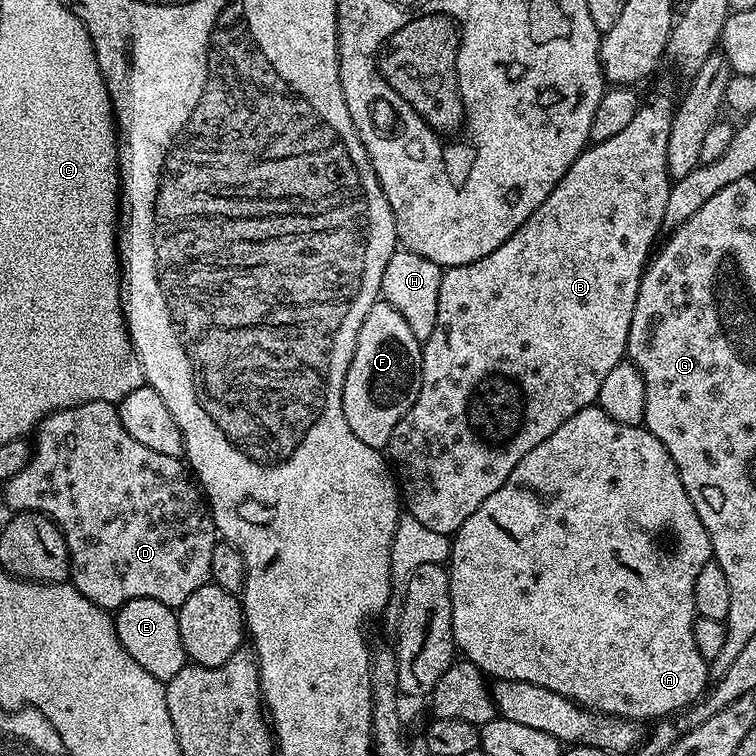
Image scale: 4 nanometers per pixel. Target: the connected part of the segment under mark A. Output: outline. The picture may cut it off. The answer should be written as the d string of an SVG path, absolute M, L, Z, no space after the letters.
M599 406L578 410L578 414L574 414L574 418L566 418L566 422L562 422L562 426L558 426L558 430L554 430L554 434L550 434L550 438L546 438L546 442L538 442L538 446L534 446L534 450L530 450L530 454L526 454L526 458L522 458L522 462L518 462L518 466L514 466L510 478L506 478L506 482L502 482L502 486L498 486L498 490L494 490L494 494L490 494L490 498L486 498L486 502L482 502L482 506L478 506L478 510L474 510L474 514L470 514L470 518L466 518L466 522L462 522L462 526L451 537L451 541L452 554L446 567L450 578L448 593L452 607L452 637L456 640L459 655L479 668L485 677L491 678L493 681L534 682L534 686L546 686L546 690L554 690L554 694L562 694L584 708L591 708L594 712L604 712L608 716L618 716L621 720L637 722L645 722L644 720L656 722L661 718L671 717L673 715L671 712L678 711L677 713L679 713L695 704L709 687L710 664L709 661L702 658L702 654L698 654L698 646L694 646L692 627L697 617L694 606L694 581L698 579L702 566L706 566L712 560L710 538L698 518L698 510L694 510L694 502L690 502L686 486L682 486L682 478L678 474L678 466L674 466L674 458L670 458L666 446L662 446L662 442L658 442L658 438L654 438L654 434L647 428L638 424L626 426L622 422L614 422L614 418L610 418L610 414L603 412Z

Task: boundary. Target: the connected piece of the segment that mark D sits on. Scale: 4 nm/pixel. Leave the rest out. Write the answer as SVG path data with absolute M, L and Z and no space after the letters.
M86 402L82 406L74 406L66 410L58 410L46 417L35 429L34 451L27 464L14 478L3 481L4 504L12 508L13 513L40 512L51 518L60 527L60 533L64 535L68 555L70 557L70 582L90 602L94 602L99 608L115 610L121 608L126 602L134 598L154 598L162 602L167 608L179 610L182 602L198 590L198 586L209 583L210 580L210 554L218 542L216 523L212 520L205 497L198 487L191 471L186 467L183 459L166 454L158 454L158 450L149 450L142 446L142 442L130 438L126 434L126 426L122 426L117 405L110 402Z

